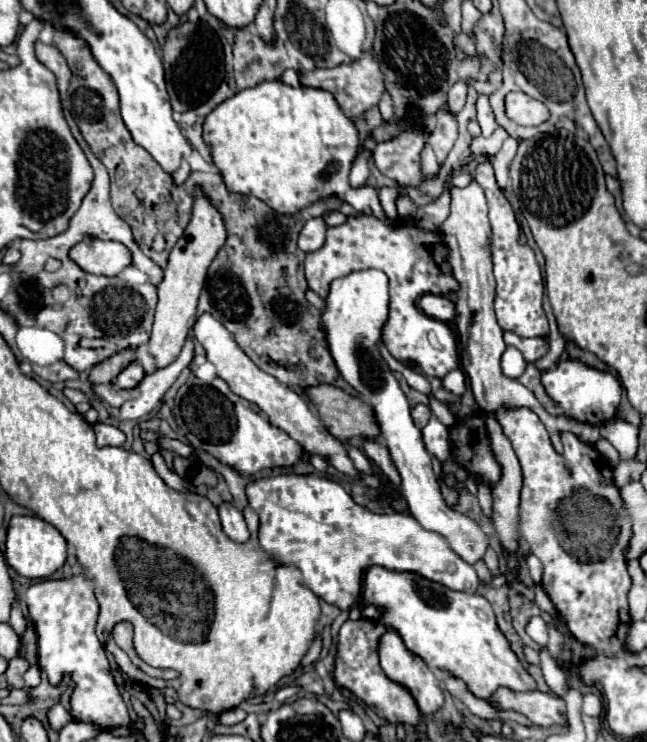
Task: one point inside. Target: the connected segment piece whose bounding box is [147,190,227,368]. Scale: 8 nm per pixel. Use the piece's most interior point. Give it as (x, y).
(179, 292)

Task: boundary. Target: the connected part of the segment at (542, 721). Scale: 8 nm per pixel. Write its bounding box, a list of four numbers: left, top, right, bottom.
[487,688,565,726]

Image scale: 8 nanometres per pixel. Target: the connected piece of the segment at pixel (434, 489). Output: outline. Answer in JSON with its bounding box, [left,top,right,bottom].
[321,270,487,564]

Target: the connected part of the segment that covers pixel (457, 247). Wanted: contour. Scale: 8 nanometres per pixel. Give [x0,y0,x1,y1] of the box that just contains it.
[441,180,599,452]

